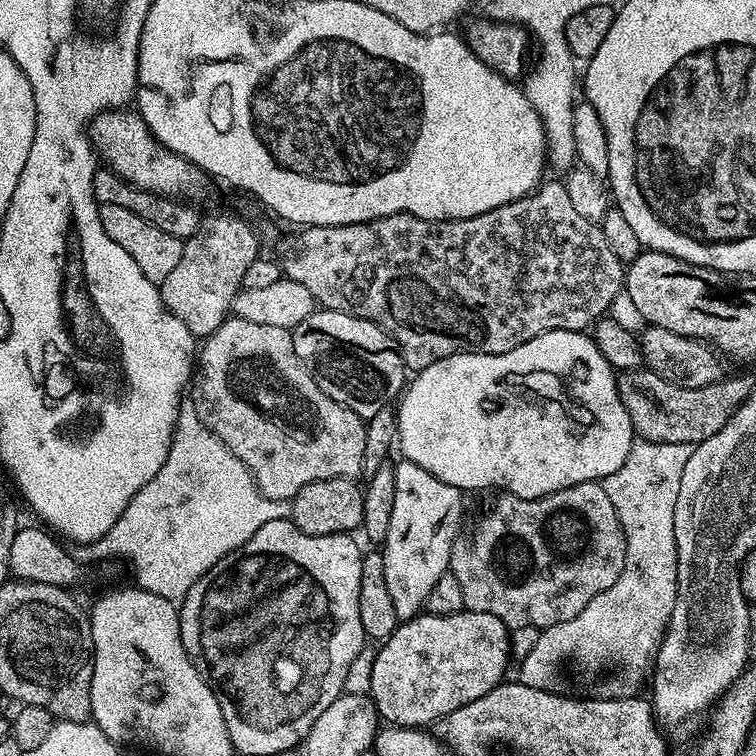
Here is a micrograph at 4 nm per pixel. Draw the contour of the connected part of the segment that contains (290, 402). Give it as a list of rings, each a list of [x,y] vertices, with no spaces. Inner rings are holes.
[[[229,318],[203,344],[190,381],[192,405],[200,421],[248,467],[263,496],[288,502],[310,482],[361,475],[365,417],[334,402],[314,382],[294,350],[291,331]]]

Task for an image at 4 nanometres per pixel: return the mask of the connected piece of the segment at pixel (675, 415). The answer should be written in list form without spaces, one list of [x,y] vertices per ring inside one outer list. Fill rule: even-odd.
[[[628,370],[619,377],[620,396],[624,400],[626,410],[630,414],[632,431],[639,439],[654,440],[659,444],[686,444],[695,446],[702,443],[706,438],[714,438],[726,422],[746,402],[746,398],[754,391],[754,384],[748,376],[732,376],[720,380],[710,386],[698,386],[687,388],[678,386],[674,382],[666,382],[658,373],[651,370]]]

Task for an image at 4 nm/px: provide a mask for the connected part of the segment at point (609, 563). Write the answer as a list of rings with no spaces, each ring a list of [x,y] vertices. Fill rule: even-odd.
[[[591,480],[563,488],[542,498],[523,500],[511,494],[500,494],[480,516],[468,537],[457,539],[452,548],[448,571],[458,578],[462,602],[470,612],[491,612],[509,630],[516,628],[549,628],[558,622],[573,620],[602,590],[610,590],[622,574],[626,562],[624,531],[603,483]]]

